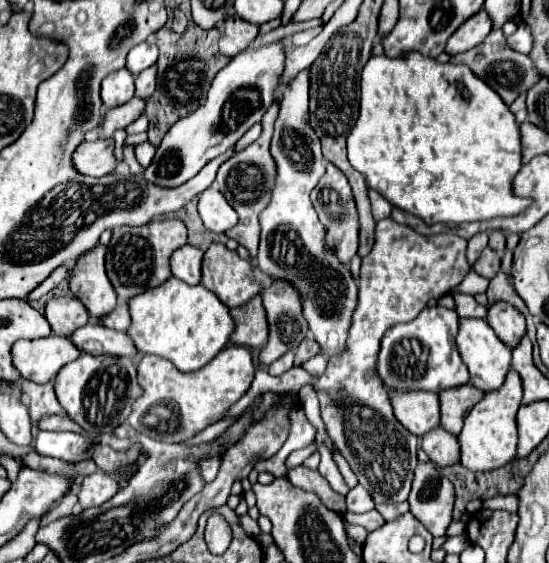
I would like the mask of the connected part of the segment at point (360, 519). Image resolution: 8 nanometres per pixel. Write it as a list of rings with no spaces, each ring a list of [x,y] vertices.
[[[370,510],[370,512],[366,512],[366,514],[352,514],[352,512],[346,512],[344,518],[346,518],[348,524],[364,526],[368,532],[372,532],[372,530],[376,530],[376,528],[380,528],[380,526],[384,524],[382,516],[380,516],[376,510]]]

